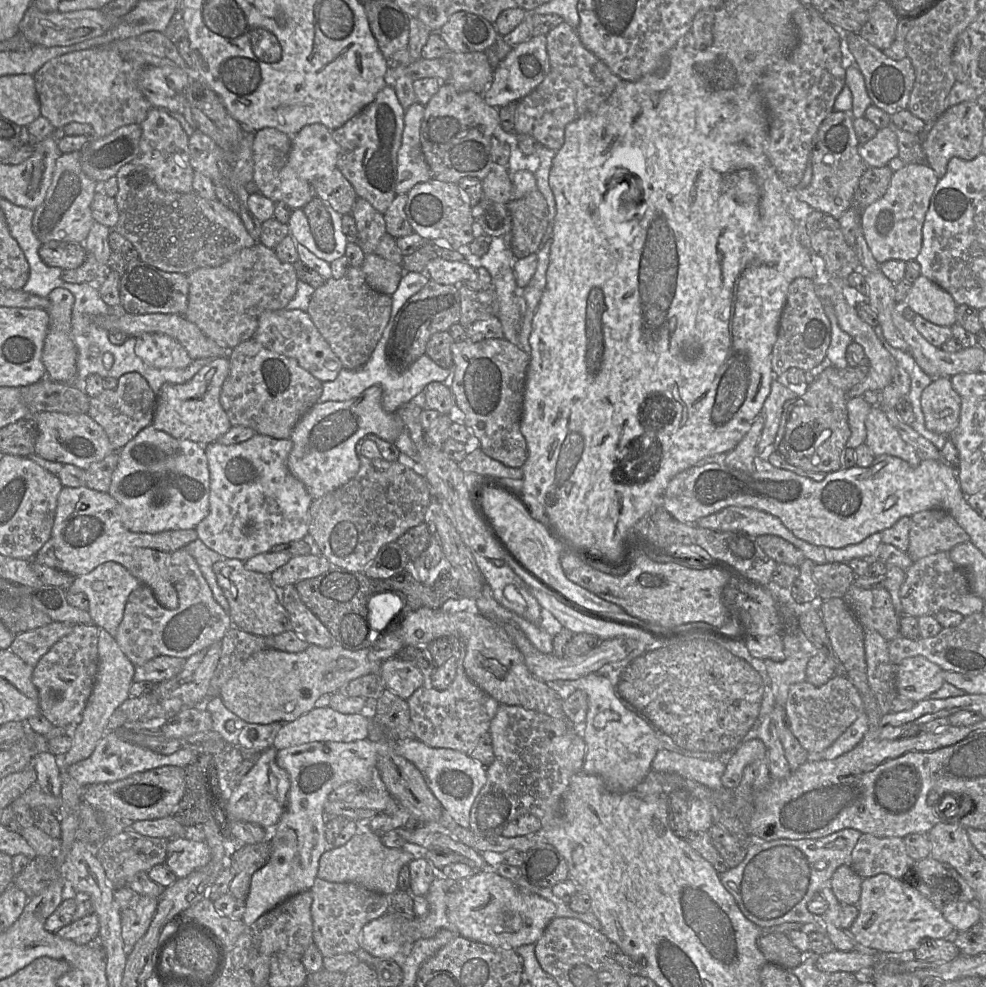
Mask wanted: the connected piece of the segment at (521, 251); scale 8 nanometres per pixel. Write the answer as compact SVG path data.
M535 189L520 199L509 200L506 207L512 218L510 248L514 257L537 253L548 226L548 206L542 193Z

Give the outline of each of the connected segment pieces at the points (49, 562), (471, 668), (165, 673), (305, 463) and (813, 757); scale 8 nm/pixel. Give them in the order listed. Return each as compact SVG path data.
M85 486L62 487L57 498L51 536L32 560L74 577L88 574L105 562L117 562L141 584L151 588L161 605L174 609L178 605L178 597L168 579L167 560L174 551L197 538L195 529L168 530L155 534L131 532L122 522L117 501L108 492Z
M421 607L410 612L399 625L399 638L404 646L425 647L437 638L458 638L465 646L464 668L469 679L483 691L497 700L500 704L517 705L528 710L533 710L548 715L559 721L567 721L562 710L562 702L556 692L549 688L545 682L535 678L524 663L522 654L511 642L501 623L493 622L480 613L460 611L447 613L441 609Z
M157 656L145 664L135 667L133 681L150 681L158 684L176 676L183 669L184 664L184 658Z
M373 385L348 401L317 402L291 432L293 443L287 460L290 473L305 486L310 497L318 499L349 482L358 473L357 444L367 434L394 443L402 431L396 412L386 412L381 404L382 389Z
M862 712L845 732L828 748L820 752L811 752L807 755L807 761L820 761L835 759L857 746L868 731L868 718Z

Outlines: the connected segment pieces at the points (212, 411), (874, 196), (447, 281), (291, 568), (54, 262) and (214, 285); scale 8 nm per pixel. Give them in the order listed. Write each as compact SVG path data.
M227 357L213 359L186 383L162 385L156 398L152 425L179 440L191 440L202 446L217 441L231 427L220 403L222 385L230 371Z
M888 165L867 167L862 174L854 195L854 205L863 211L870 204L880 199L887 191L893 171Z
M435 257L426 266L426 275L430 280L443 285L463 285L465 281L475 278L476 269L471 267L466 261L447 261L440 257Z
M323 555L292 556L286 564L273 571L269 578L276 588L283 588L325 573L331 563Z
M49 241L41 244L39 255L46 265L66 270L81 266L86 260L87 252L84 243Z
M260 242L240 250L220 266L199 268L187 277L189 295L184 317L227 349L253 337L263 312L285 309L296 294L299 280L293 264L281 262L273 249Z

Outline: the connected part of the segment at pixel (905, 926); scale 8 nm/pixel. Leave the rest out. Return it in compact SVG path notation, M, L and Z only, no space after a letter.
M888 874L862 880L859 914L848 932L862 950L909 956L923 939L952 938L955 929L917 888Z

